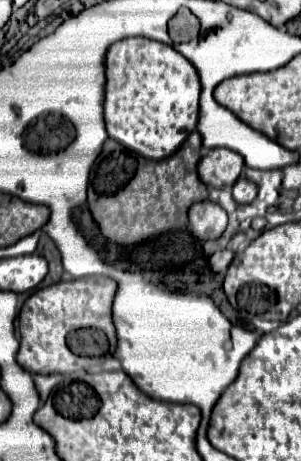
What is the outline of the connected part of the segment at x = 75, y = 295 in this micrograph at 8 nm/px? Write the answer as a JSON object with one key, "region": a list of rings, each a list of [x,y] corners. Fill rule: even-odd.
{"region":[[[78,278],[70,282],[58,282],[46,288],[36,290],[22,306],[20,322],[20,350],[18,364],[34,374],[66,374],[78,370],[78,356],[66,346],[66,336],[72,330],[98,328],[108,336],[108,356],[114,348],[114,324],[112,324],[112,302],[116,296],[118,284],[112,278]]]}

